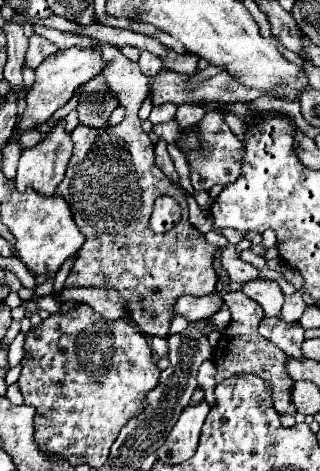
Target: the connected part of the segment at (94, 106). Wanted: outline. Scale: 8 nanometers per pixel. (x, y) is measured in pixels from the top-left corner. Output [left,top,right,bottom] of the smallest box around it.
[77,76,117,128]

